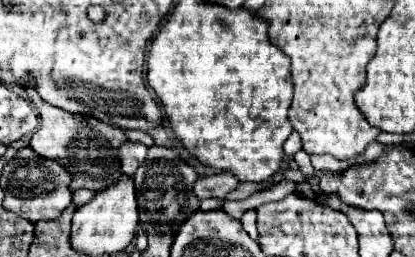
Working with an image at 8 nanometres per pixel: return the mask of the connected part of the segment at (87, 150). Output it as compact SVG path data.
M28 87L24 91L28 93L34 107L40 111L40 119L42 119L40 129L30 139L30 147L38 155L58 161L72 175L72 183L70 183L72 191L78 191L78 189L100 191L120 179L122 171L120 171L120 161L118 161L118 147L126 141L122 129L114 125L106 125L94 117L72 115L64 109L58 109L46 103L36 91Z

